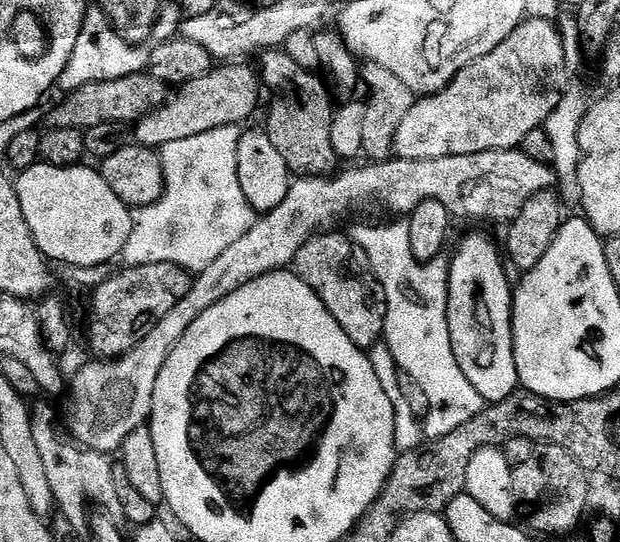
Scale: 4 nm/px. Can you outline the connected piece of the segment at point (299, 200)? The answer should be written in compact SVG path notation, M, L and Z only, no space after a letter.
M516 148L452 158L372 161L367 166L345 171L340 178L296 179L281 205L260 217L263 219L258 219L249 233L235 241L213 264L198 271L187 294L176 301L169 315L158 322L149 336L122 358L109 363L95 360L92 366L83 366L76 372L75 379L69 382L71 411L67 414L67 426L71 429L70 437L84 450L102 456L118 455L126 438L148 421L157 376L161 376L165 360L192 326L193 320L245 283L282 271L279 269L300 255L317 228L333 221L337 214L361 200L393 198L396 212L403 216L410 215L423 202L439 202L455 220L472 218L475 222L514 222L529 200L551 190L557 182L554 169L546 161L538 162L523 152Z

